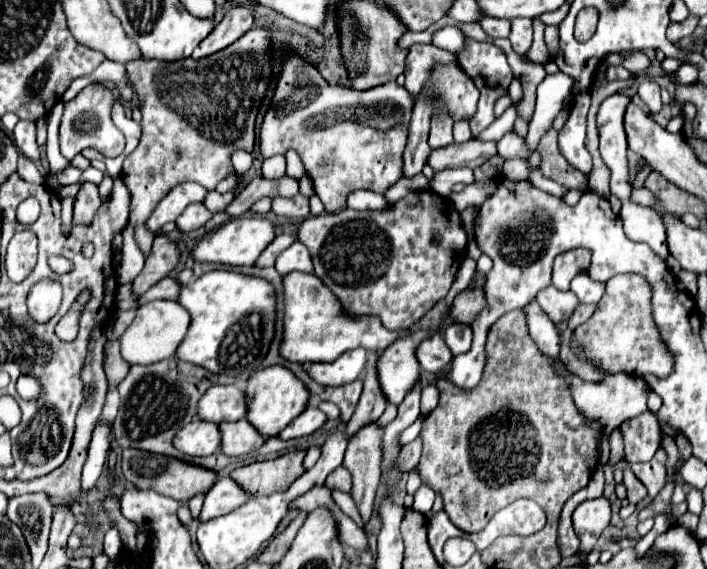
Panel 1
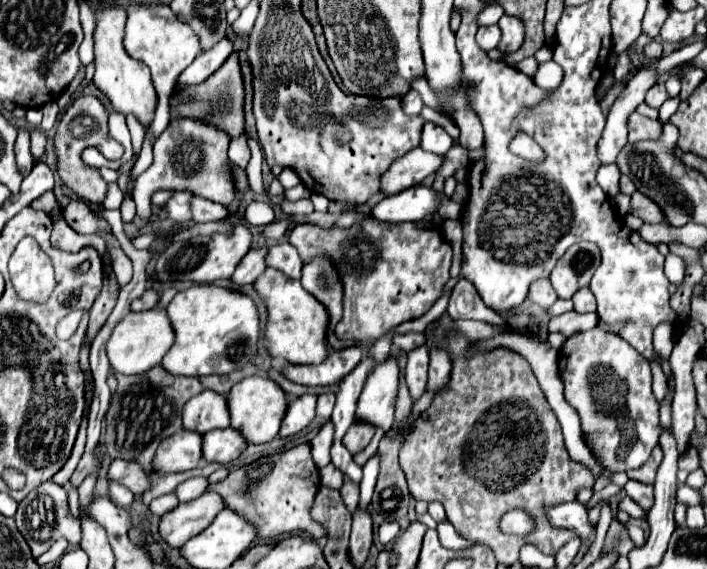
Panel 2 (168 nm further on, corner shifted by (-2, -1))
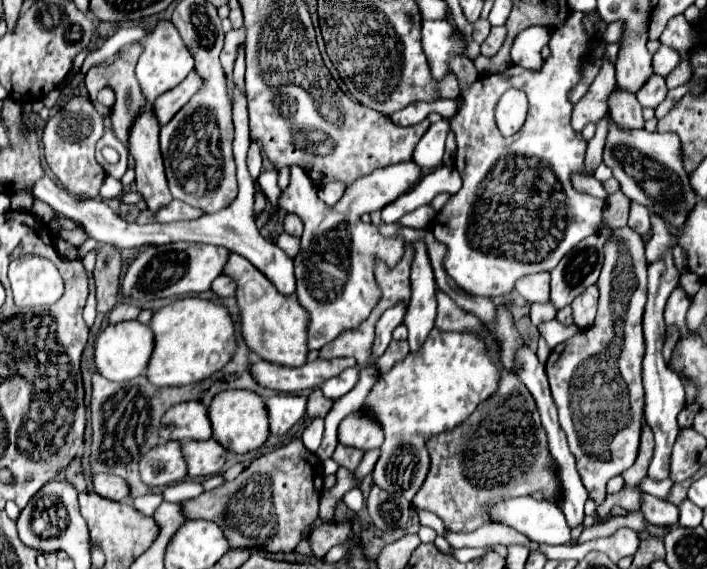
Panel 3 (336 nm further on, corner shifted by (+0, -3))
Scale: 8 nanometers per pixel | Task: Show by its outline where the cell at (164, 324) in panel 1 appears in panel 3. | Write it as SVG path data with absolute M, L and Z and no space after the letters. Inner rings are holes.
M136 320L110 324L96 338L94 366L106 380L126 382L126 380L132 380L132 378L146 372L152 348L154 348L154 336L152 336L152 330L148 328L148 324L140 324Z

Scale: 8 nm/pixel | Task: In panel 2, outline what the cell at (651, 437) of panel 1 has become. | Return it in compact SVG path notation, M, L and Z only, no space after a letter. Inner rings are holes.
M592 328L588 332L578 332L564 342L558 356L558 368L566 390L564 396L580 414L584 438L594 442L594 450L600 452L604 460L604 468L612 472L624 472L644 466L662 434L662 426L658 422L658 402L654 400L650 388L652 386L650 362L622 338L616 338L600 328Z

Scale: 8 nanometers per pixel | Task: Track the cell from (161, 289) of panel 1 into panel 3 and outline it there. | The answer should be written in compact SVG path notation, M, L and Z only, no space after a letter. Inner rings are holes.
M118 304L110 310L108 314L108 322L110 324L118 324L118 322L126 322L126 320L136 320L136 316L140 314L140 308L136 306L126 306L126 304Z

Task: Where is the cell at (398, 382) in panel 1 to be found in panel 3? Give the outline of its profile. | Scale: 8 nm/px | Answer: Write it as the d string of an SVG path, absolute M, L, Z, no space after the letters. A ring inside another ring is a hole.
M358 410L340 422L338 442L344 446L368 452L368 450L380 448L382 440L384 440L382 428L378 424L374 424L374 420L370 420L370 416L362 414L362 412L358 414Z

